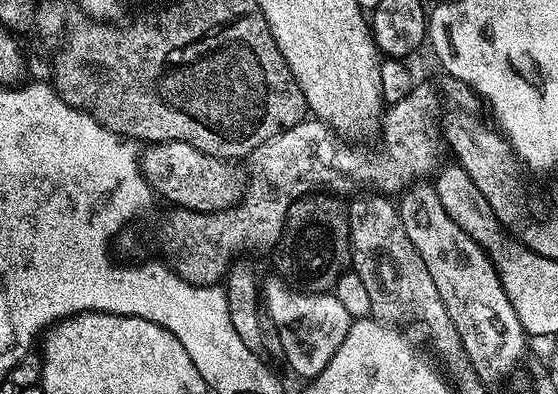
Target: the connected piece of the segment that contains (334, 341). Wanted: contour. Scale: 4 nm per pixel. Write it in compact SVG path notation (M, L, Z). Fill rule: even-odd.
M281 278L273 279L261 285L260 296L264 301L265 315L267 312L274 323L282 356L296 375L316 378L320 370L324 370L324 366L332 362L336 350L342 348L344 338L350 332L352 317L329 291L304 292Z

